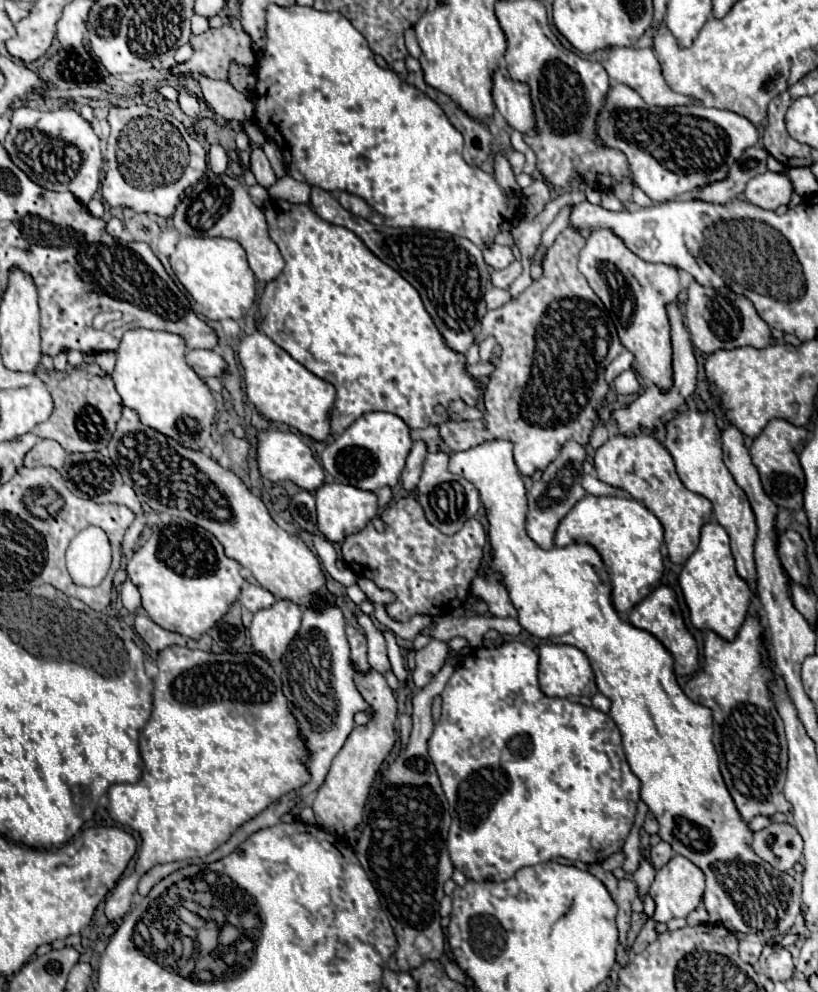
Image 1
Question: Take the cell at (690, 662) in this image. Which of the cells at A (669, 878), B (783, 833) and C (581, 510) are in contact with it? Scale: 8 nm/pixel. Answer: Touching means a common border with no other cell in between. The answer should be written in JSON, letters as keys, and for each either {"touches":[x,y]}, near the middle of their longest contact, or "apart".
{"A":"apart","B":"apart","C":{"touches":[642,600]}}

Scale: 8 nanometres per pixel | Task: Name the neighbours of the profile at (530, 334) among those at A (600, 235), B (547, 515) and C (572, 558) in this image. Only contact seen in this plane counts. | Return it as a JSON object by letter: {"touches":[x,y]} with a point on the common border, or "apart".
{"A":{"touches":[597,295]},"B":{"touches":[561,449]},"C":{"touches":[496,440]}}

